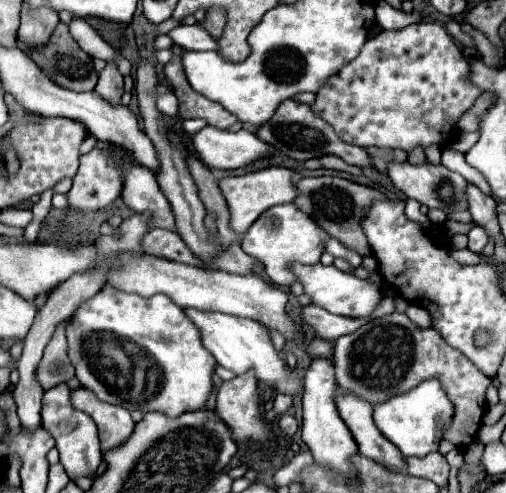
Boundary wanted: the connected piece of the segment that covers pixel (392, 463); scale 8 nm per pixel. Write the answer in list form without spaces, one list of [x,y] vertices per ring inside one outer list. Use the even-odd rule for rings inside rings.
[[[335,396],[337,410],[355,436],[355,442],[359,446],[359,452],[379,464],[383,464],[389,472],[403,472],[405,460],[401,452],[387,440],[373,424],[373,408],[369,404],[363,404],[357,396]]]

